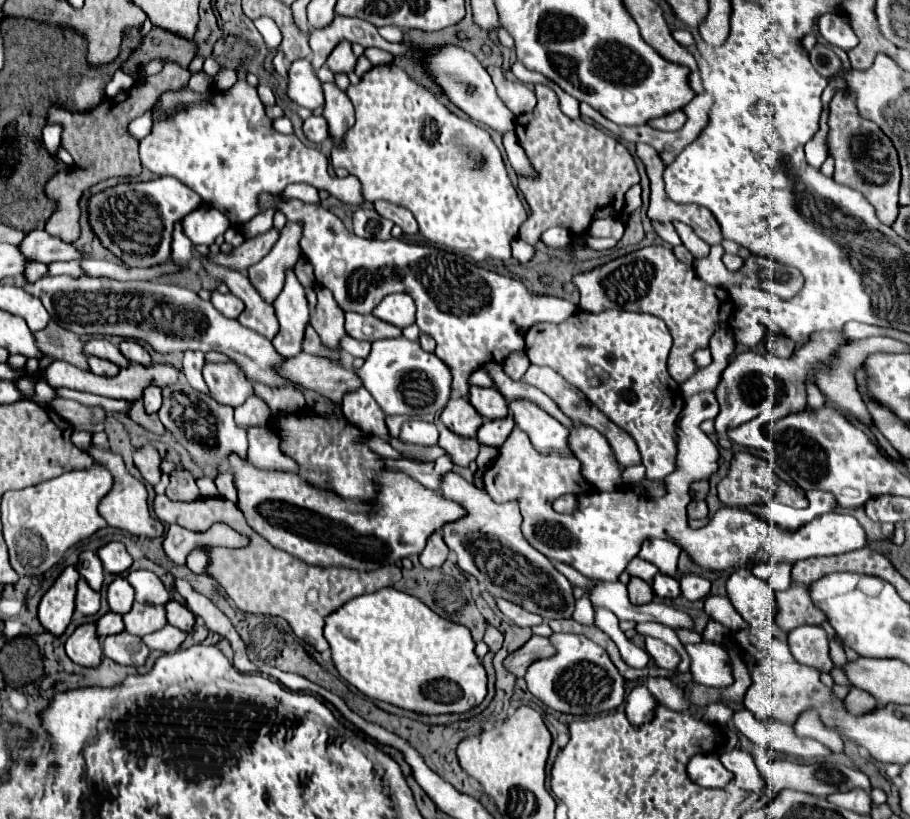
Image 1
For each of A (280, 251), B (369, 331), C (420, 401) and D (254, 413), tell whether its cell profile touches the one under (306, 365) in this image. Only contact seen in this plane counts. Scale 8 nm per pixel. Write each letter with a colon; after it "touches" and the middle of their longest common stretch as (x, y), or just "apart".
A: apart
B: apart
C: touches (358, 376)
D: apart

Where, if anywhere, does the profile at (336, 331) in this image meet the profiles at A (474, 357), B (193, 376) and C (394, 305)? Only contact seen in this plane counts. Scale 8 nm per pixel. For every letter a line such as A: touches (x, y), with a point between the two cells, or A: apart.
A: touches (332, 294)
B: apart
C: apart

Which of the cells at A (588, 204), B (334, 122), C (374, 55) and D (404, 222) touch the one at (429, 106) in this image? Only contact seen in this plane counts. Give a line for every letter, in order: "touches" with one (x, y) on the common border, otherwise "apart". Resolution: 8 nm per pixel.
A: touches (522, 225)
B: touches (354, 117)
C: touches (383, 64)
D: touches (400, 205)

